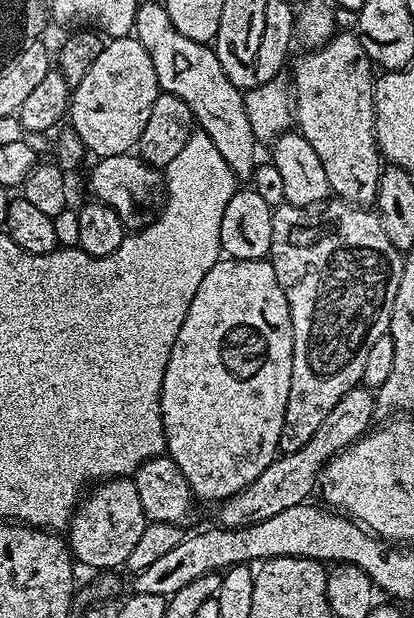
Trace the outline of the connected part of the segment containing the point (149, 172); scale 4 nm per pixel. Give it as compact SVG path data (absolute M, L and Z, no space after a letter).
M133 153L106 155L96 160L93 172L89 175L92 198L105 203L121 218L129 229L148 227L157 218L165 201L163 175L156 167L150 167Z

